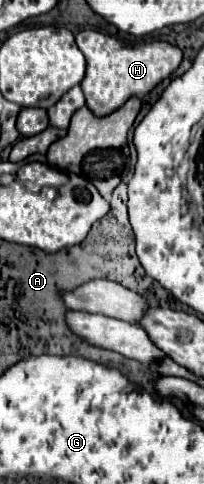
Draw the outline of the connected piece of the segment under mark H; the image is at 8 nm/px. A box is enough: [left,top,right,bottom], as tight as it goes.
[75,30,183,116]

